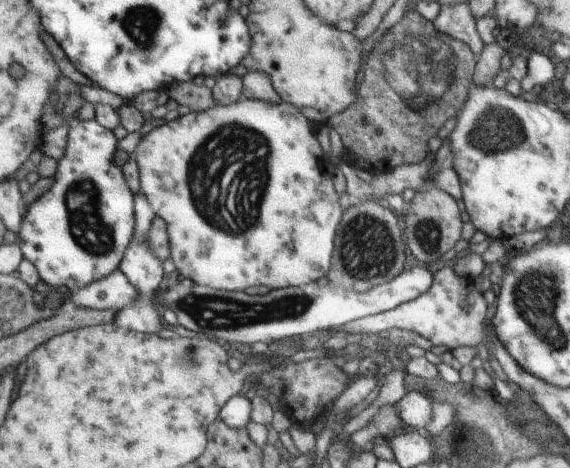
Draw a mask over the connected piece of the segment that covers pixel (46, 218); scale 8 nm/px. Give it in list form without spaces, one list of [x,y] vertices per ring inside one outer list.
[[[78,120],[69,129],[67,149],[57,163],[57,173],[51,189],[28,207],[19,229],[19,247],[23,258],[37,269],[44,285],[52,289],[75,290],[86,287],[119,268],[123,253],[133,237],[133,194],[127,186],[119,165],[113,157],[117,146],[114,133],[96,120]]]

